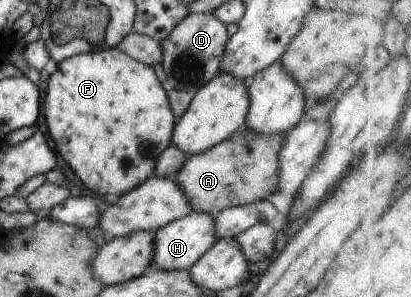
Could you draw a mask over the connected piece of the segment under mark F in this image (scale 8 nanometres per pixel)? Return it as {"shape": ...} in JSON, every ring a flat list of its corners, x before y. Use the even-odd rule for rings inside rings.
{"shape":[[117,47,76,54,58,62,45,96,45,118,55,148,89,190,120,196,153,176,157,158,170,145,175,128,167,90,153,67,133,60]]}

